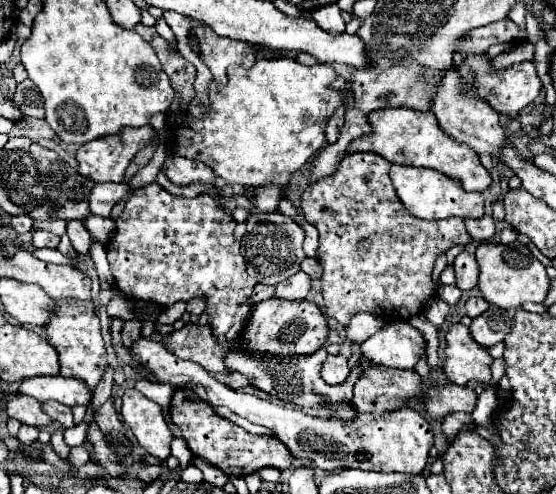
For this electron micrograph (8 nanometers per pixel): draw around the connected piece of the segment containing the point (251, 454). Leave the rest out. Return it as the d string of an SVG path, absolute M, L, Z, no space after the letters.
M180 387L174 391L172 405L170 405L170 417L176 425L180 425L184 441L188 443L192 455L208 461L210 465L216 465L222 469L228 477L246 477L262 467L274 467L274 469L290 469L292 467L292 455L286 449L286 445L278 437L268 435L250 435L236 423L230 423L228 419L222 419L214 413L212 407L208 407L206 401L202 401L192 389Z

